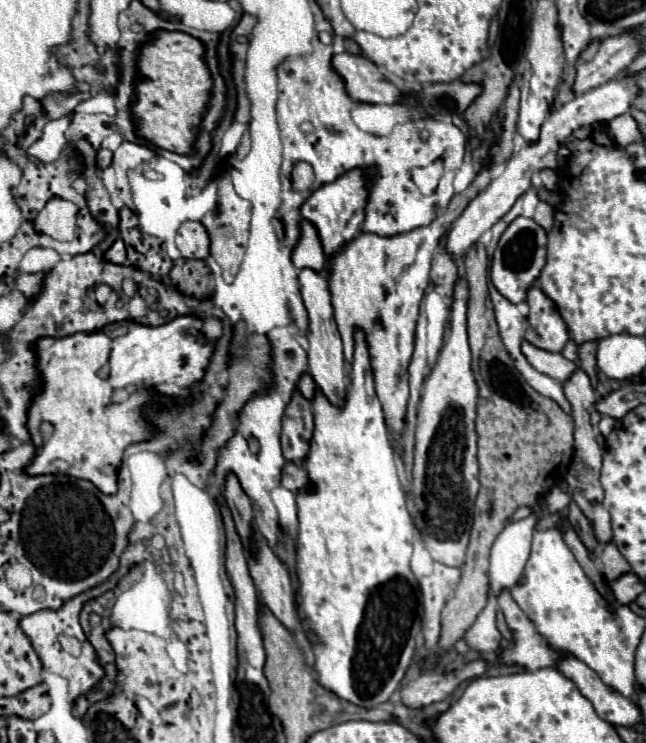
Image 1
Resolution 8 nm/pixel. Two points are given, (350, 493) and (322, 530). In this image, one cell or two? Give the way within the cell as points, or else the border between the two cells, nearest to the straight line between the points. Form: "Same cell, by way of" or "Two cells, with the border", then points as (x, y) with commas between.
Same cell, by way of (332, 508)

